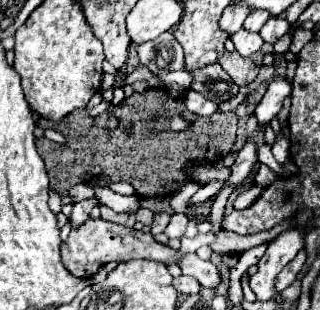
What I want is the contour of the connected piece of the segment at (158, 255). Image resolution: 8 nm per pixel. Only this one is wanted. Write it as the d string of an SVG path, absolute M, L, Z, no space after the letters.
M87 219L81 227L73 229L69 233L69 239L61 245L61 257L63 265L69 269L71 275L87 279L93 277L101 265L109 261L131 261L131 259L149 259L149 261L161 261L165 265L177 263L179 259L173 259L175 251L167 245L161 245L153 239L151 233L135 231L117 223L109 223L103 219Z

